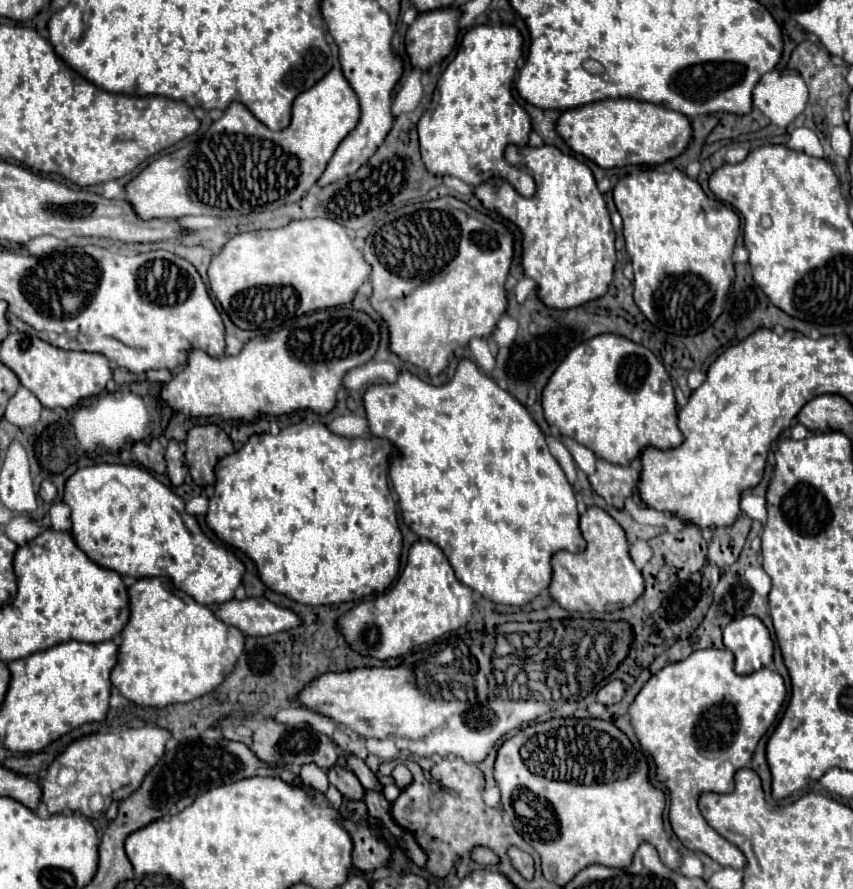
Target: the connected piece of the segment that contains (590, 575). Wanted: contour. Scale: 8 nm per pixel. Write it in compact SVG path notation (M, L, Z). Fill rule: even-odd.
M588 507L580 517L580 531L586 539L584 551L556 551L552 555L554 579L548 585L552 599L568 611L606 613L632 605L644 591L644 579L628 555L624 529L600 507Z

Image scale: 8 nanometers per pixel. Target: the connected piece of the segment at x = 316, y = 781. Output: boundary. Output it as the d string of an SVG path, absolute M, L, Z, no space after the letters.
M308 763L308 765L304 765L304 767L300 769L300 777L302 777L302 781L304 781L304 783L312 785L316 791L320 791L320 793L326 793L326 789L328 789L326 771L324 771L324 769L320 769L318 765L314 765L314 763Z

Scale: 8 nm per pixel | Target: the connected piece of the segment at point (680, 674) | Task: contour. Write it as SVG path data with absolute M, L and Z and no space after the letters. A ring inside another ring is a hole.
M698 649L682 661L668 663L658 673L652 673L644 687L638 691L628 707L632 729L640 741L640 747L652 755L656 765L656 779L670 791L670 825L682 845L690 851L702 851L724 867L742 869L746 863L744 853L716 833L698 811L698 795L702 791L730 793L734 789L734 773L750 763L760 737L772 727L776 715L784 703L786 687L782 677L772 669L760 669L750 675L734 673L734 657L728 649ZM714 747L714 759L708 755Z

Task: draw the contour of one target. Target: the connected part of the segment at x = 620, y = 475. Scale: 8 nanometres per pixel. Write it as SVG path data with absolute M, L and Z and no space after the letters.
M598 459L596 471L588 477L592 489L612 507L622 509L624 499L634 493L638 471L630 465L612 465L604 459Z

